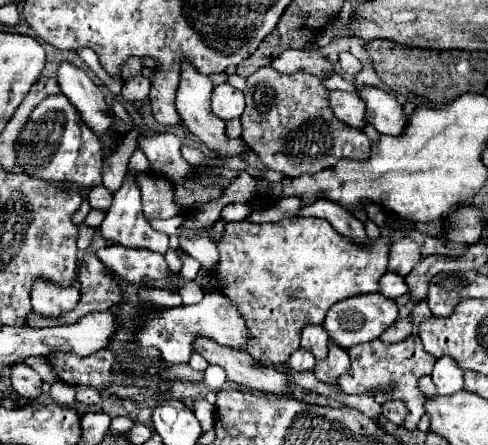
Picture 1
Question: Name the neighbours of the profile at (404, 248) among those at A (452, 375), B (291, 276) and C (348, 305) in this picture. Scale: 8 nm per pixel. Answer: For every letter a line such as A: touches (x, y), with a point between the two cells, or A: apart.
A: apart
B: touches (387, 257)
C: apart

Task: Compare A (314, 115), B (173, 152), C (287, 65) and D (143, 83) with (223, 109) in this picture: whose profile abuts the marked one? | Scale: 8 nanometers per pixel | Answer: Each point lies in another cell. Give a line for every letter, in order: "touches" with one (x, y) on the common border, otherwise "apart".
A: touches (245, 104)
B: apart
C: apart
D: apart

